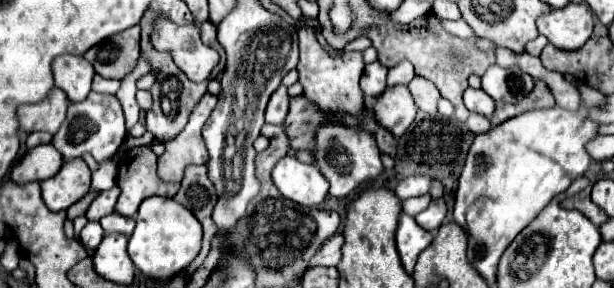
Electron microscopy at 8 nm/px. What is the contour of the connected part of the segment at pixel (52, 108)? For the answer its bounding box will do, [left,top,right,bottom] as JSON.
[18,88,70,136]

